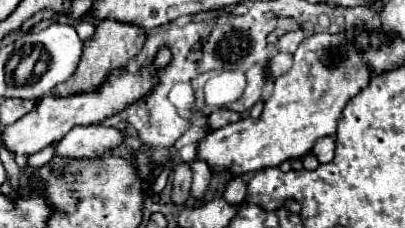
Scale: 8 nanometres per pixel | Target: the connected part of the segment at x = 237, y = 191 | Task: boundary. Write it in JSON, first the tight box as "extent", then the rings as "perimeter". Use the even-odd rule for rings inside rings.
{"extent":[223,176,247,206],"perimeter":[[[233,176],[225,186],[223,198],[233,206],[243,204],[247,200],[247,182],[243,182],[241,176]]]}

